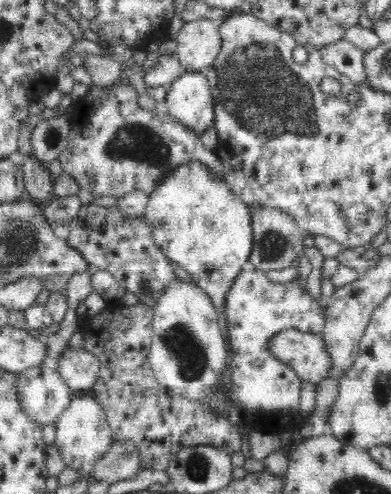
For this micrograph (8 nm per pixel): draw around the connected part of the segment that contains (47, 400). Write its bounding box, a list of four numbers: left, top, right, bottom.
[16,366,74,425]

